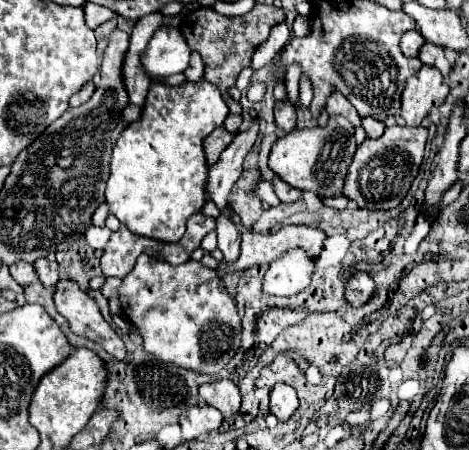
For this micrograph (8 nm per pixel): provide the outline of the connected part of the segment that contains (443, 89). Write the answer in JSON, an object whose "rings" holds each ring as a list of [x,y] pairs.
{"rings":[[[422,66],[414,76],[406,78],[402,100],[400,100],[400,116],[408,126],[418,126],[430,112],[430,108],[440,106],[448,96],[448,84],[434,66]]]}

